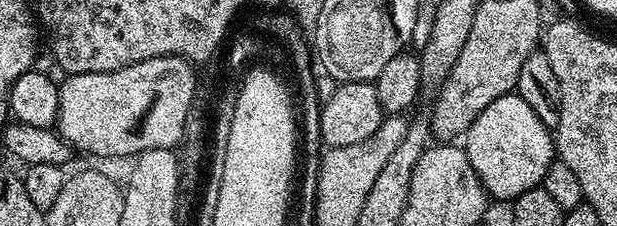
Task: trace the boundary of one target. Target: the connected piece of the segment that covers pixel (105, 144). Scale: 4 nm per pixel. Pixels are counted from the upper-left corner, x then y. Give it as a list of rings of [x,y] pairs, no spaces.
[[[172,54],[142,60],[114,72],[69,74],[63,79],[65,82],[59,83],[58,133],[73,151],[81,155],[126,156],[147,150],[172,150],[181,145],[184,137],[184,125],[195,95],[197,75],[193,63],[187,58],[175,58]]]

